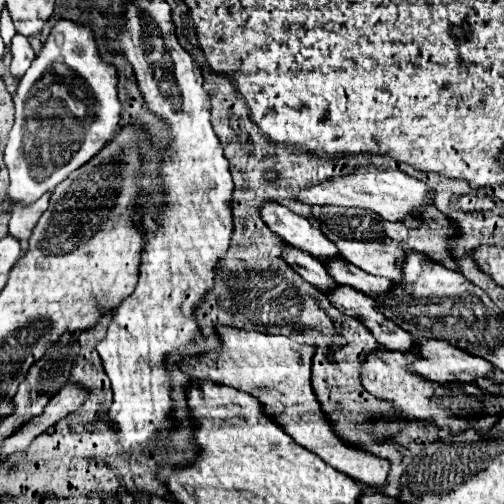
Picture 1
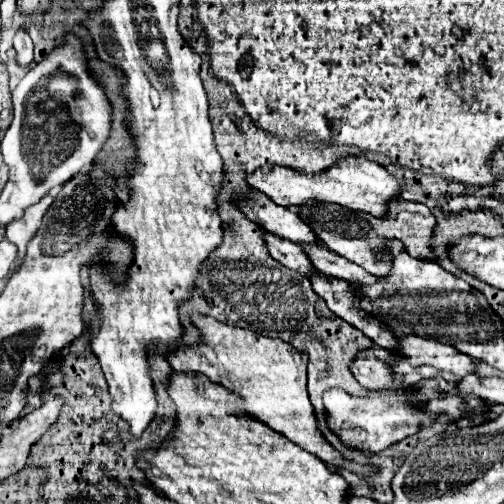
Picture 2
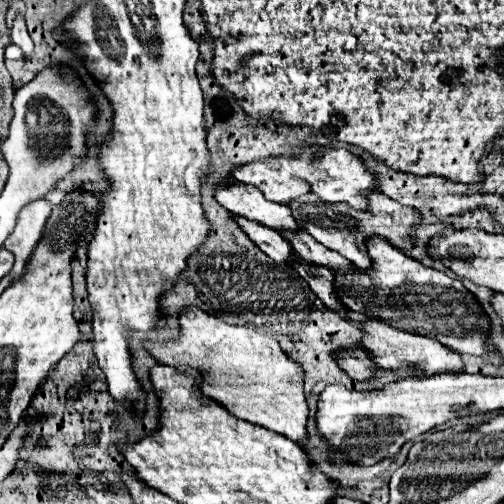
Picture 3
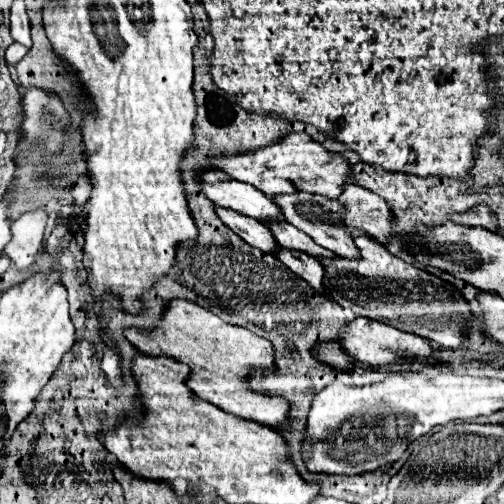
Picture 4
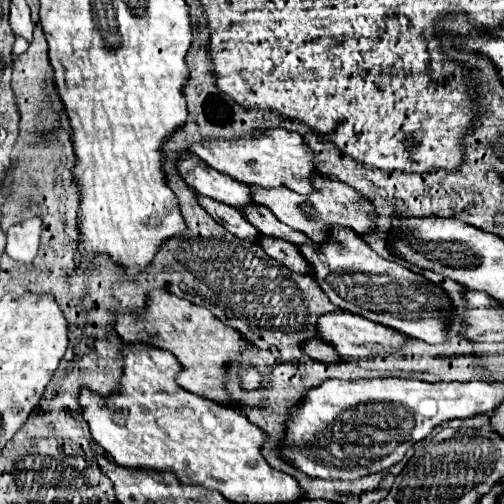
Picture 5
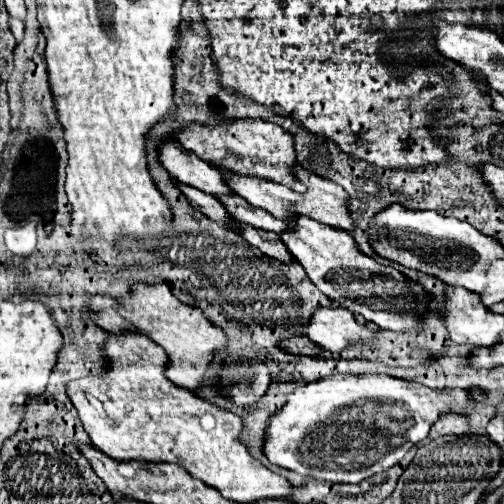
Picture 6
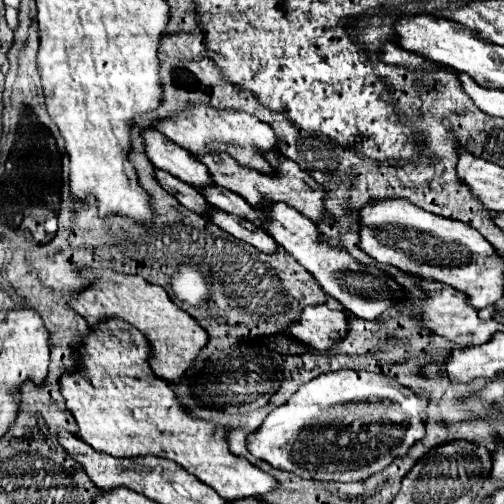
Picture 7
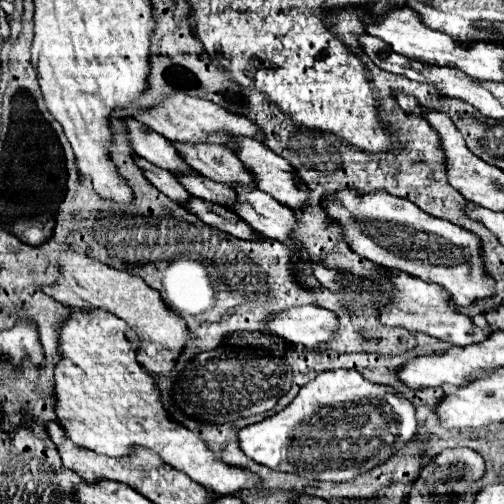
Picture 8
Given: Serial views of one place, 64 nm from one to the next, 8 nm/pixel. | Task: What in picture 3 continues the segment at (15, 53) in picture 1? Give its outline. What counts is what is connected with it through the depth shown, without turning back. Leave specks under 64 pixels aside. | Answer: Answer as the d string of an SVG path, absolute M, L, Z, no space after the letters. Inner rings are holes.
M16 16L16 18L14 18L14 26L12 26L12 42L14 42L16 46L22 48L22 52L24 52L26 58L28 58L28 56L32 54L32 50L34 50L32 38L30 38L30 34L28 34L28 30L26 30L26 24L24 24L24 18L22 18L22 16Z

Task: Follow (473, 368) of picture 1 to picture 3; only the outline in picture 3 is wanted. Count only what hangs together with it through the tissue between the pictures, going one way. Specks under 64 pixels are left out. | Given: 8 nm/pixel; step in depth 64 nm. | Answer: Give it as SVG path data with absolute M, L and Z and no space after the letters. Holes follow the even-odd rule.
M364 320L364 340L362 346L376 356L376 366L383 369L403 369L403 364L414 366L420 372L426 374L438 374L438 372L462 372L464 362L458 352L446 348L434 338L420 336L420 334L410 334L392 328L388 322L378 322L378 320Z

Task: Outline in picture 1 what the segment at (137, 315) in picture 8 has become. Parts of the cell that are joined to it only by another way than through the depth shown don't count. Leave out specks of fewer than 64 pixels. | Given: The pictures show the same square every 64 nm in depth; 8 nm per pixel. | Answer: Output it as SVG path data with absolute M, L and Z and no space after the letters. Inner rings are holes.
M218 326L222 336L222 348L208 352L202 358L190 358L182 364L182 370L196 380L210 380L214 384L226 384L236 390L248 392L262 400L264 408L272 412L288 428L288 434L308 448L316 452L326 464L332 468L352 476L362 484L386 484L390 460L374 456L346 440L342 440L334 424L322 412L318 396L312 388L312 358L316 354L316 346L298 344L288 336L274 336L262 332L246 332L228 326Z

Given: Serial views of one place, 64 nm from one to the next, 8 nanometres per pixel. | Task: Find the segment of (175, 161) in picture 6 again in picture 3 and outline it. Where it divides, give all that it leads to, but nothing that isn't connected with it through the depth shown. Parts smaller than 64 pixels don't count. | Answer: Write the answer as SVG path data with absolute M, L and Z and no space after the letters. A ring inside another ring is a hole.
M232 182L216 190L216 200L224 204L232 214L244 216L252 222L264 224L272 230L286 230L286 232L298 232L302 230L298 222L294 220L288 206L272 204L264 198L262 192L256 192L256 188L248 188L246 184Z

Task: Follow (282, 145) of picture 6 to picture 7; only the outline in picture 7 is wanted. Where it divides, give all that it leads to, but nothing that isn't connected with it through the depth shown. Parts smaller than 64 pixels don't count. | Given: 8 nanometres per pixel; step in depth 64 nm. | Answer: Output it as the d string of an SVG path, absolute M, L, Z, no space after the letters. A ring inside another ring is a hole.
M190 108L184 112L184 116L176 116L172 120L164 120L156 124L156 130L160 130L166 138L176 142L178 146L186 148L194 156L214 154L214 152L228 152L242 168L258 170L268 176L276 176L278 172L270 166L266 160L268 152L274 152L276 156L282 156L278 146L278 136L272 130L270 124L260 122L258 118L244 114L244 112L216 112L214 108Z

